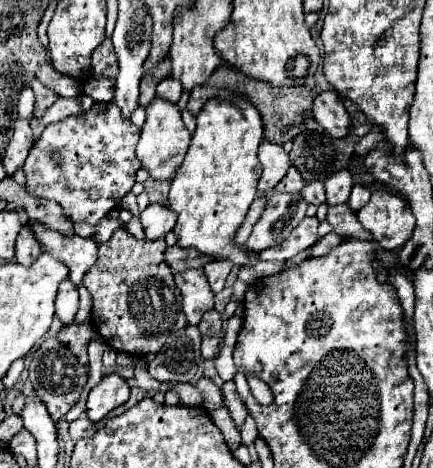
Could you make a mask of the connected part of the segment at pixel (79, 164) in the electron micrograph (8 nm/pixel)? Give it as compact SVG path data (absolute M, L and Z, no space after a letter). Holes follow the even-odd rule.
M95 102L91 110L79 114L79 116L67 116L59 122L45 126L41 138L35 142L35 146L31 148L31 152L23 164L23 172L27 176L25 188L37 198L59 202L61 208L65 210L65 214L69 214L69 218L75 224L79 224L79 222L97 224L109 210L119 206L121 198L135 184L135 172L139 170L139 162L135 156L137 140L139 140L139 128L131 120L121 122L121 114L119 114L115 102ZM55 152L61 158L59 162L53 158Z

